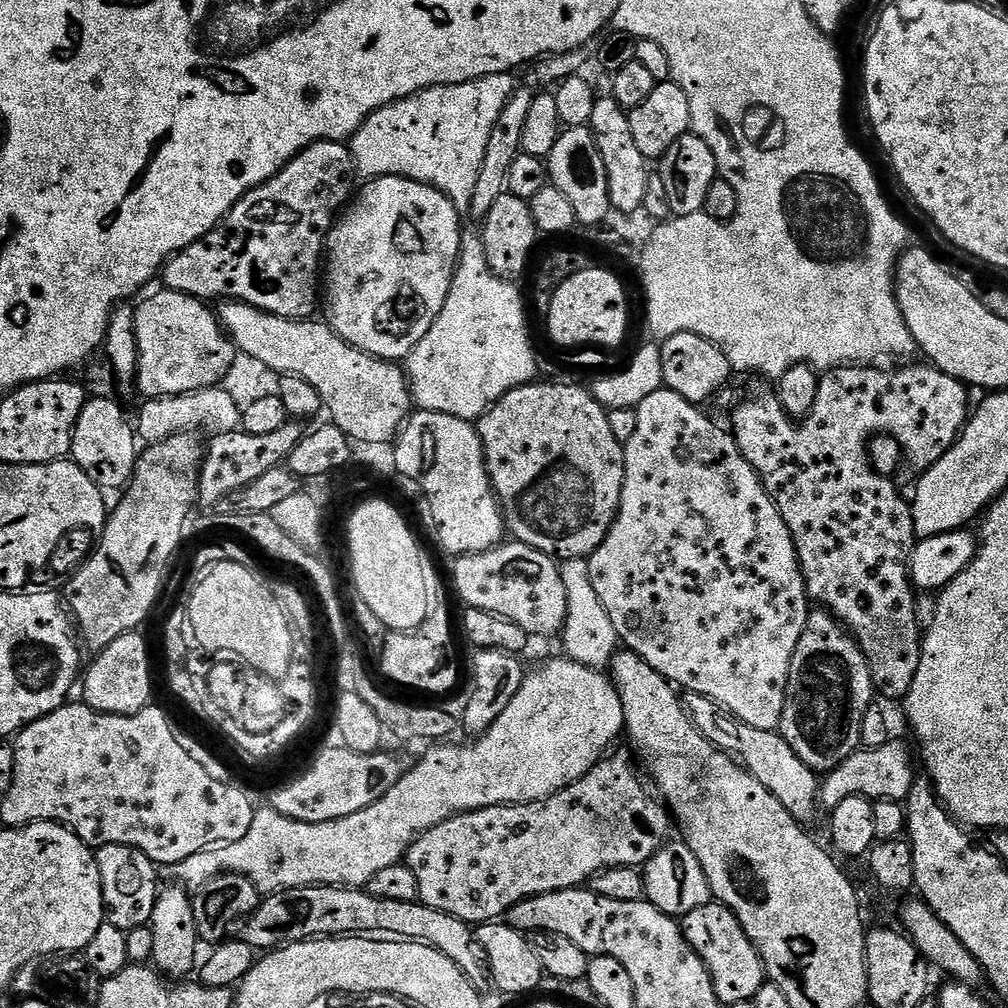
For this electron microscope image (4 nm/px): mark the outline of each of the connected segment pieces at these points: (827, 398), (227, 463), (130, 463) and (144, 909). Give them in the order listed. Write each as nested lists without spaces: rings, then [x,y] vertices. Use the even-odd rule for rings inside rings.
[[[927,362],[912,364],[909,368],[900,368],[897,372],[892,373],[879,372],[876,368],[879,367],[841,366],[825,371],[820,376],[818,398],[814,398],[814,410],[799,422],[793,419],[793,417],[788,416],[786,410],[782,410],[780,399],[776,395],[752,396],[749,400],[742,401],[733,410],[730,431],[732,437],[736,439],[738,450],[742,450],[746,462],[750,462],[750,466],[754,466],[754,470],[766,490],[766,494],[770,494],[770,498],[776,504],[778,514],[782,514],[782,522],[786,522],[786,526],[790,530],[790,538],[794,538],[798,562],[804,575],[804,584],[808,588],[809,597],[815,603],[817,600],[820,603],[817,605],[823,606],[827,611],[831,612],[851,632],[852,639],[859,642],[862,654],[872,671],[873,689],[879,695],[881,692],[885,696],[881,696],[885,701],[893,702],[892,700],[903,701],[907,697],[910,686],[914,686],[914,674],[920,665],[922,621],[920,615],[916,613],[918,592],[913,585],[912,577],[908,575],[908,564],[912,560],[912,552],[916,549],[918,537],[914,530],[911,503],[906,499],[906,496],[903,496],[892,485],[893,481],[889,477],[878,474],[872,469],[872,460],[868,457],[868,445],[871,444],[873,435],[875,434],[878,436],[892,436],[900,443],[901,449],[904,450],[908,450],[908,448],[936,448],[935,450],[951,448],[956,443],[956,439],[960,436],[960,432],[964,429],[965,424],[968,423],[970,415],[968,392],[970,393],[970,388],[969,385],[963,384],[961,380],[956,380],[950,374],[938,371],[938,369],[932,367]]]
[[[289,422],[286,426],[281,426],[278,430],[273,430],[270,434],[258,434],[255,436],[254,434],[250,434],[249,432],[245,432],[243,430],[237,430],[234,432],[216,432],[211,438],[212,441],[207,441],[206,444],[206,455],[204,458],[204,469],[200,472],[200,499],[199,503],[203,504],[212,504],[212,506],[218,506],[221,504],[223,500],[226,499],[230,494],[234,494],[238,490],[242,490],[246,487],[250,482],[254,482],[254,478],[262,478],[262,474],[266,474],[266,470],[270,470],[271,468],[281,467],[287,461],[288,456],[292,453],[292,448],[299,442],[302,437],[306,434],[306,428],[303,423],[300,422]]]
[[[93,395],[85,402],[82,414],[78,414],[72,435],[70,459],[83,470],[86,478],[90,478],[102,490],[123,489],[136,472],[136,444],[138,445],[137,429],[132,420],[128,421],[123,406],[108,396]]]
[[[102,846],[95,849],[98,874],[102,878],[102,894],[107,923],[118,926],[118,930],[130,933],[135,928],[151,925],[156,898],[160,894],[162,881],[158,865],[142,850],[130,846]]]

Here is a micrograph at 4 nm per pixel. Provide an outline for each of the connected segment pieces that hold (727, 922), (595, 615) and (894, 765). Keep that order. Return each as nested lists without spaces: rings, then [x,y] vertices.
[[[709,902],[706,906],[698,906],[698,910],[690,910],[690,914],[682,917],[682,931],[686,942],[702,958],[710,978],[714,982],[714,994],[718,994],[721,1005],[735,1006],[743,1000],[752,1001],[758,990],[766,982],[764,963],[754,950],[750,938],[742,930],[738,918],[719,902]]]
[[[587,559],[565,560],[560,564],[560,573],[567,598],[567,622],[560,631],[563,655],[595,672],[607,671],[619,649],[619,636],[610,614],[607,614],[606,608],[602,606],[598,594],[594,591],[594,586],[591,585],[588,561]]]
[[[893,738],[886,742],[886,746],[877,748],[861,747],[842,766],[838,766],[832,772],[823,777],[820,785],[820,803],[825,809],[831,810],[838,806],[846,798],[865,796],[873,802],[877,800],[907,801],[910,790],[918,773],[912,769],[912,752],[900,741]]]

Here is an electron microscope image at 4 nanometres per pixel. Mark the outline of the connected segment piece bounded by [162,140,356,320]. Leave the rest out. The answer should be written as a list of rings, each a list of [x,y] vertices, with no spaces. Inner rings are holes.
[[[320,140],[311,144],[277,176],[247,192],[230,210],[230,214],[226,214],[223,222],[210,230],[210,234],[171,256],[162,269],[163,287],[167,291],[181,292],[205,302],[216,300],[249,304],[287,320],[315,317],[316,287],[322,284],[322,257],[326,252],[326,241],[338,213],[353,195],[352,180],[355,176],[352,149],[347,143]]]

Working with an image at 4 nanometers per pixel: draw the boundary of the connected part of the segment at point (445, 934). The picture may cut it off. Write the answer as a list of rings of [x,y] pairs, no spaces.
[[[317,886],[285,888],[265,895],[251,916],[239,925],[238,936],[257,950],[272,950],[303,940],[341,936],[366,938],[370,942],[425,944],[446,954],[446,958],[450,958],[450,962],[454,962],[454,966],[466,974],[476,989],[484,990],[490,984],[490,973],[478,951],[473,929],[467,922],[419,902],[411,904],[379,900],[366,890]]]

